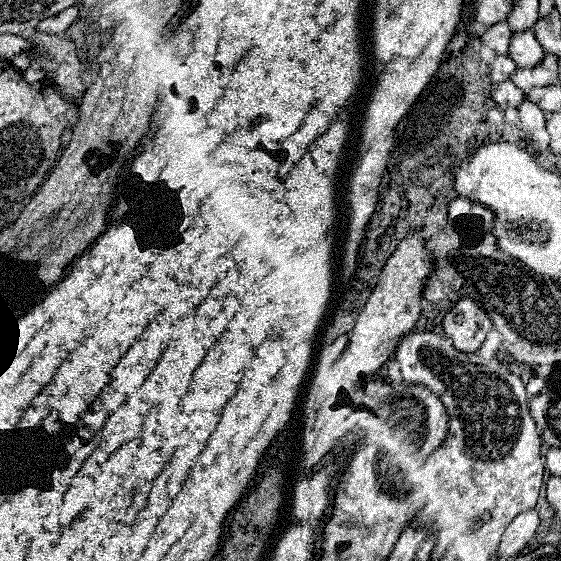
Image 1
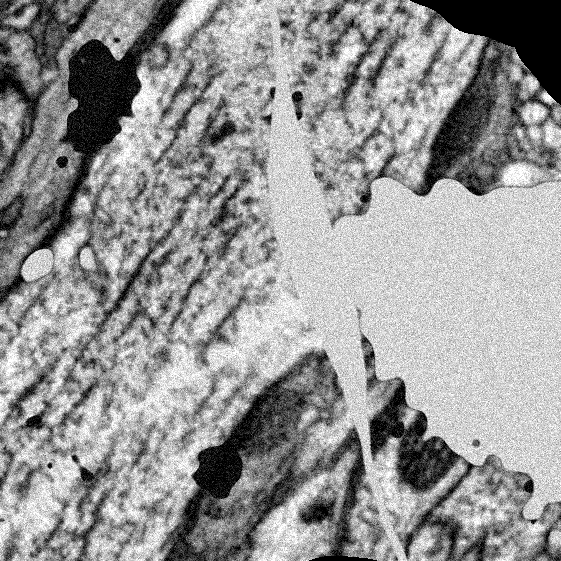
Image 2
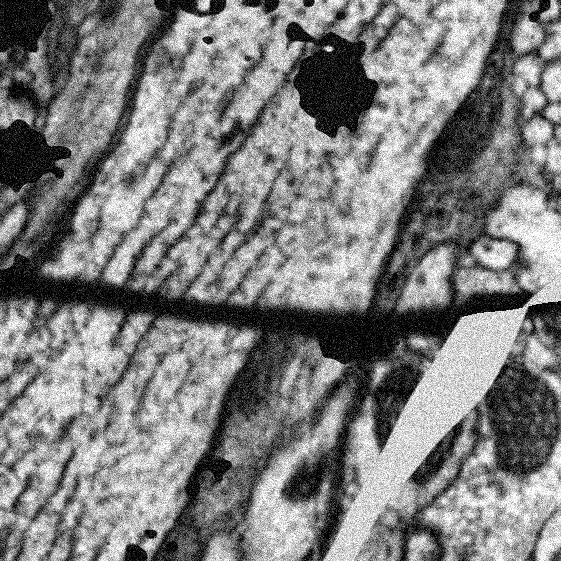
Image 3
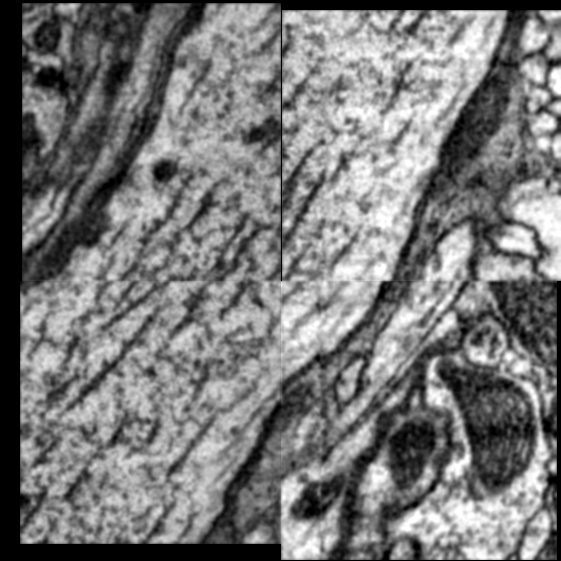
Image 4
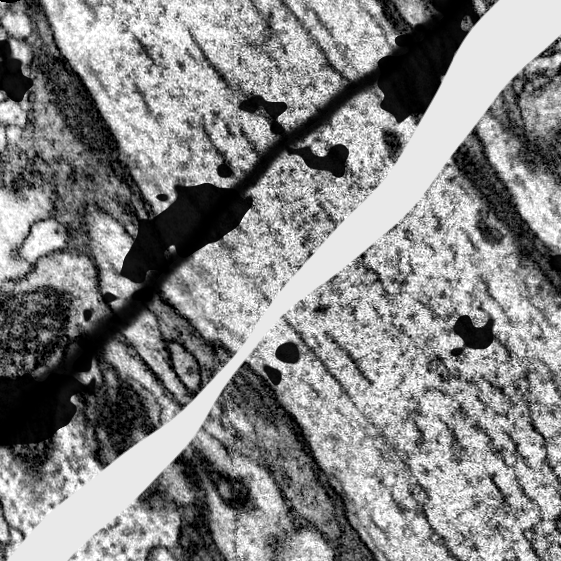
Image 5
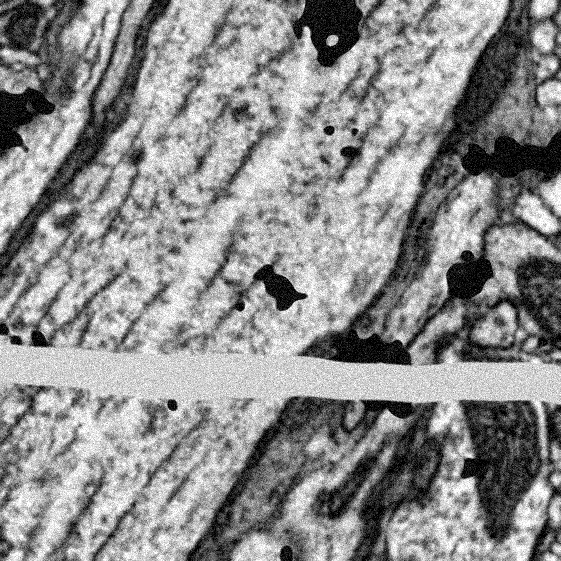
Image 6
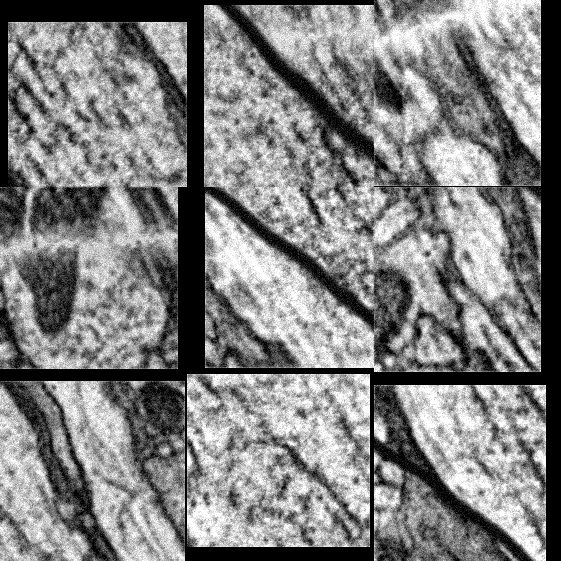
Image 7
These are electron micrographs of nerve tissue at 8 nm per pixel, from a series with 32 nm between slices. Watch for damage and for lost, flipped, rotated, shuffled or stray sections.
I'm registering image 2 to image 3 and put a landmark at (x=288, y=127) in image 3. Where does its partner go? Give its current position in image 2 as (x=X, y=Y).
(x=309, y=123)

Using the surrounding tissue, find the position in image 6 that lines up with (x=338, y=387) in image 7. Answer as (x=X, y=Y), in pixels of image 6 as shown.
(x=218, y=2)

